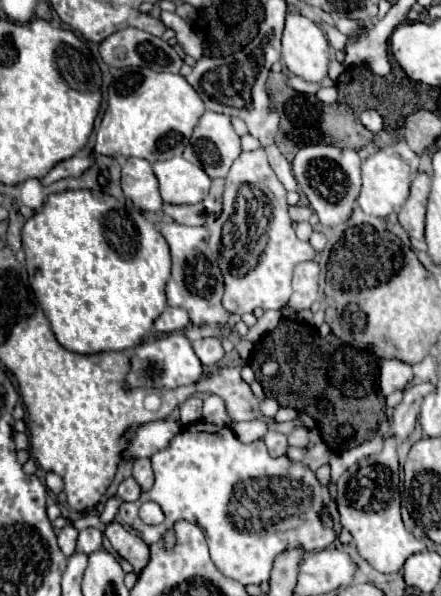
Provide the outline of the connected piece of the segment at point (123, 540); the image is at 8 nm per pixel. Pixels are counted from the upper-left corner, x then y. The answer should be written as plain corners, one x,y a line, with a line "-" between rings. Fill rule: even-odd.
118,522
108,524
106,536
108,536
112,548
118,552
118,556
128,560
132,564
134,572
140,574
140,570
150,560
150,546
146,542
142,542
140,536
134,536
134,534
126,532

